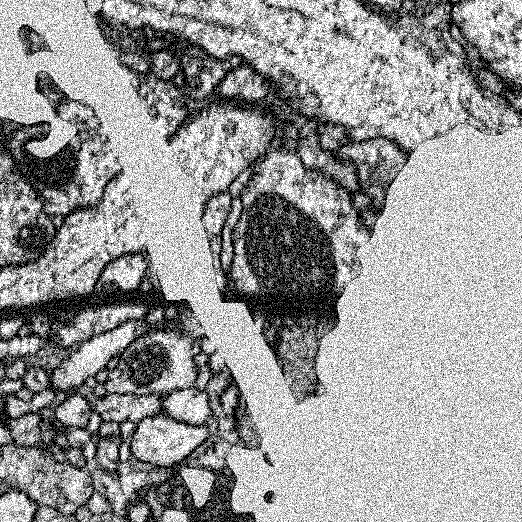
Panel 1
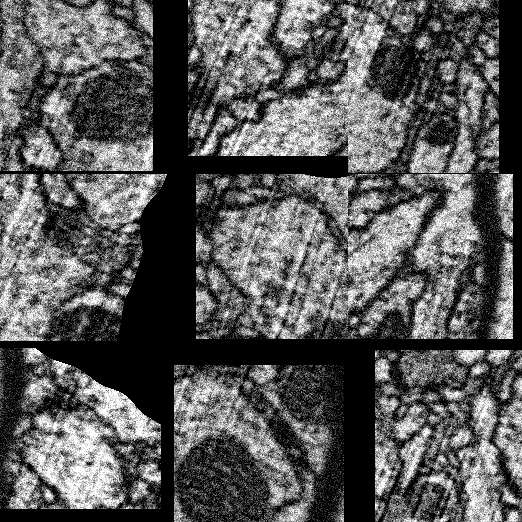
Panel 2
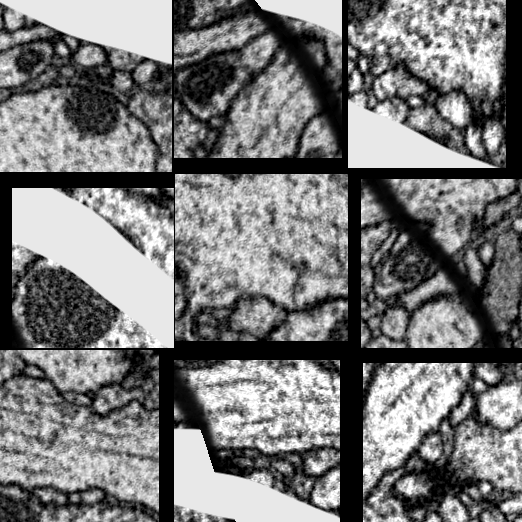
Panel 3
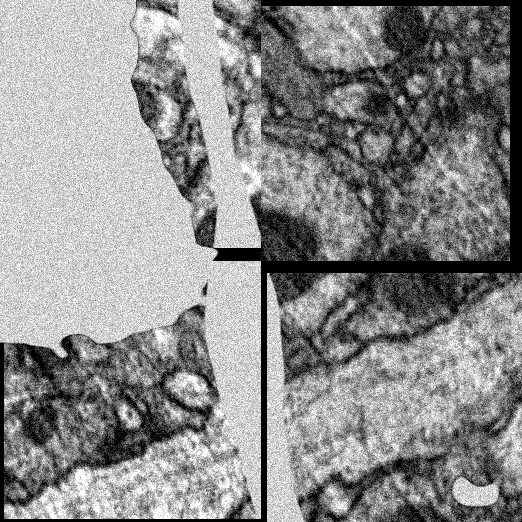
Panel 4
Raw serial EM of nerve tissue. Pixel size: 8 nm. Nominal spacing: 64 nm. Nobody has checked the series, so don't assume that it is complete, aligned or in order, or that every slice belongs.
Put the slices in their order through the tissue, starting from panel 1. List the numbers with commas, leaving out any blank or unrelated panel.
1, 4, 3, 2

